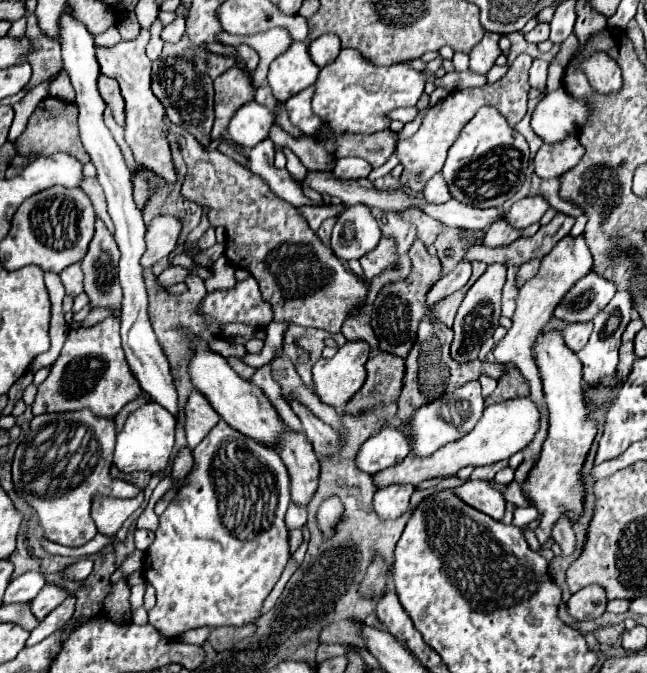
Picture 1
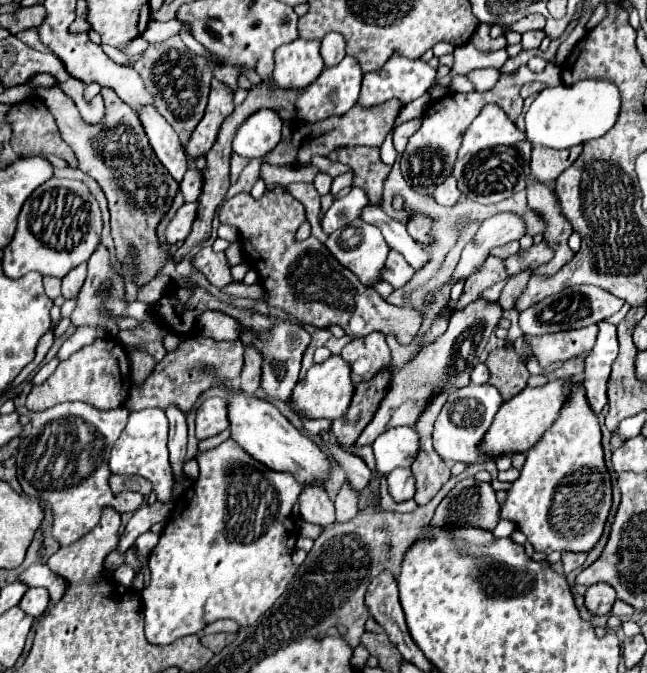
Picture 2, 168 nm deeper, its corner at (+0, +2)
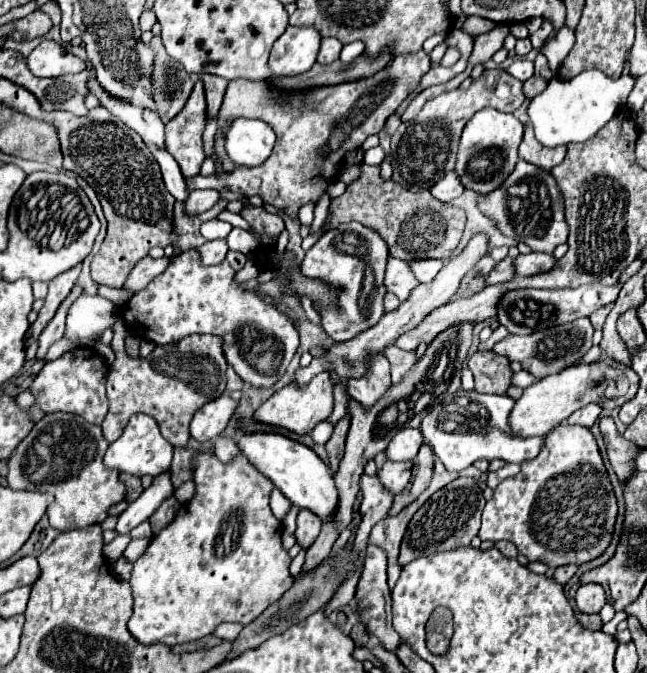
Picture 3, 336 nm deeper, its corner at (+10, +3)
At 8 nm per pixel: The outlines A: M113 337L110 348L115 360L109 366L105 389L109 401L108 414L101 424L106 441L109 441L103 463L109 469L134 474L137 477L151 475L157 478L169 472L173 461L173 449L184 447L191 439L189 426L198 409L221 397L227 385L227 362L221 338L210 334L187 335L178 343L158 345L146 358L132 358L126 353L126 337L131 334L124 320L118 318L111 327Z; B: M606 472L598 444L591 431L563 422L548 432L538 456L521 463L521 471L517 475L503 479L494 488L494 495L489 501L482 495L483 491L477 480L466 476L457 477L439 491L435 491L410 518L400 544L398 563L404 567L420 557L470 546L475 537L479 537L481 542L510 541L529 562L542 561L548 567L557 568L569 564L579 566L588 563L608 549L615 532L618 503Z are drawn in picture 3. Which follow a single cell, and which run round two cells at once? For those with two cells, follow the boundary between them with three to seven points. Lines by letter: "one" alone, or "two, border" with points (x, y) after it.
A: two, border (109, 443), (121, 435), (134, 414), (144, 413), (155, 420), (159, 432), (175, 447)
B: two, border (487, 501), (480, 515), (477, 536)

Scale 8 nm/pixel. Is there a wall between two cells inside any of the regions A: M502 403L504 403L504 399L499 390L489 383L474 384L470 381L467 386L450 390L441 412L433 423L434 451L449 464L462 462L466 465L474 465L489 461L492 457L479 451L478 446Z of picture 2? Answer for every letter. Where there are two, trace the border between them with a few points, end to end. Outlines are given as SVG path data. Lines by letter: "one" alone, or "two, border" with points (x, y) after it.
A: one

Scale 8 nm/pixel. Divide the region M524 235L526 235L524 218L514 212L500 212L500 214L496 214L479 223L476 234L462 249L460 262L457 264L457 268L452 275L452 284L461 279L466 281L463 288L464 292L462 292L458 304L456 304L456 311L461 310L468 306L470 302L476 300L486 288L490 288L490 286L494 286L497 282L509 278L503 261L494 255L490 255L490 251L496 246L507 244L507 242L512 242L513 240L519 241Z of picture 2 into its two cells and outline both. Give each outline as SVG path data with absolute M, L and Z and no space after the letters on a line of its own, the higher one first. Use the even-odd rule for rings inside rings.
M500 212L479 223L476 234L461 251L460 262L452 275L452 284L461 279L468 279L485 258L490 255L492 248L503 246L513 240L519 241L526 235L526 224L520 214Z
M494 255L487 256L483 264L473 274L470 274L468 279L465 279L464 292L458 300L455 310L461 310L468 306L470 302L481 296L486 288L490 288L490 286L507 278L509 277L503 261Z

